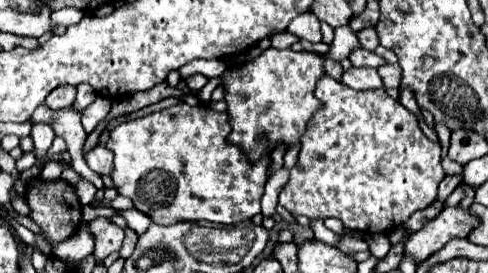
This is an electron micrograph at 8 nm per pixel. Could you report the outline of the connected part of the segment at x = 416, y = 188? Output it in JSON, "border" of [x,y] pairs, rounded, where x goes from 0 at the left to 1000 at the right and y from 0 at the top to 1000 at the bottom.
{"border":[[[670,275],[650,297],[645,355],[662,392],[641,414],[629,487],[617,502],[613,590],[596,619],[596,648],[572,714],[572,744],[592,780],[625,788],[633,802],[686,795],[719,846],[793,853],[814,839],[850,773],[871,766],[891,736],[895,685],[912,648],[904,612],[904,531],[867,495],[855,429],[842,407],[801,363],[789,326],[727,333]]]}

